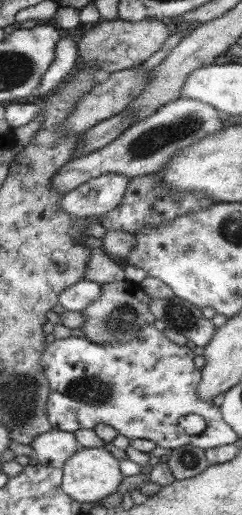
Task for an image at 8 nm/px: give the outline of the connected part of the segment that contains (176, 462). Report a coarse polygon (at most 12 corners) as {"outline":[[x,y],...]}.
{"outline":[[190,445],[171,449],[166,464],[179,480],[210,466],[204,451]]}

